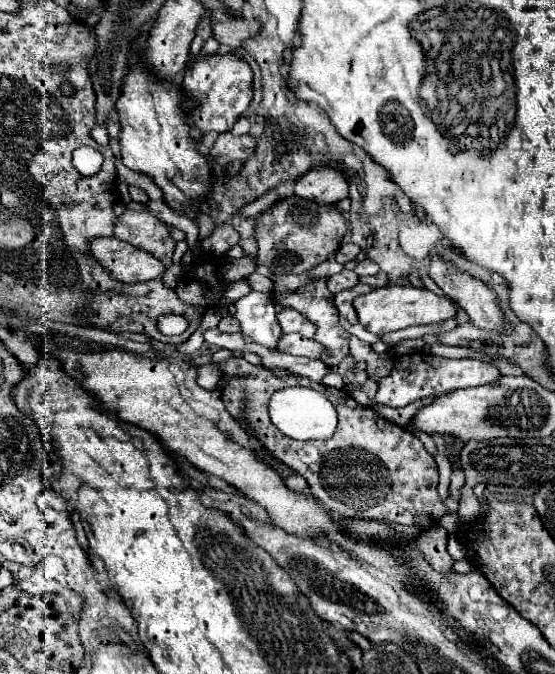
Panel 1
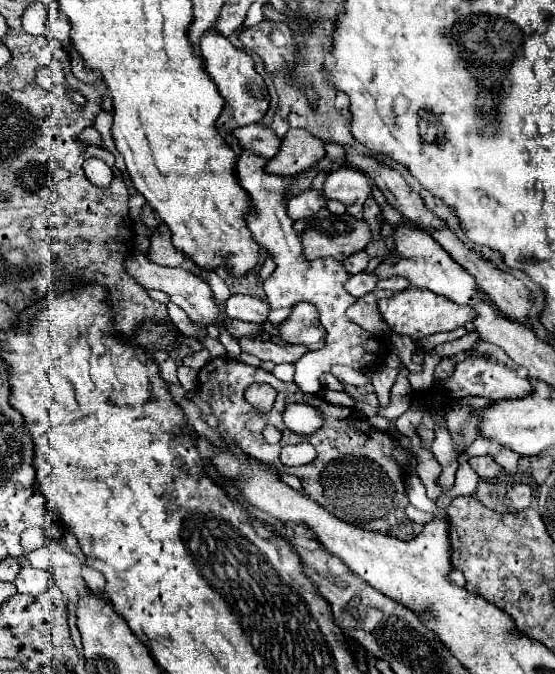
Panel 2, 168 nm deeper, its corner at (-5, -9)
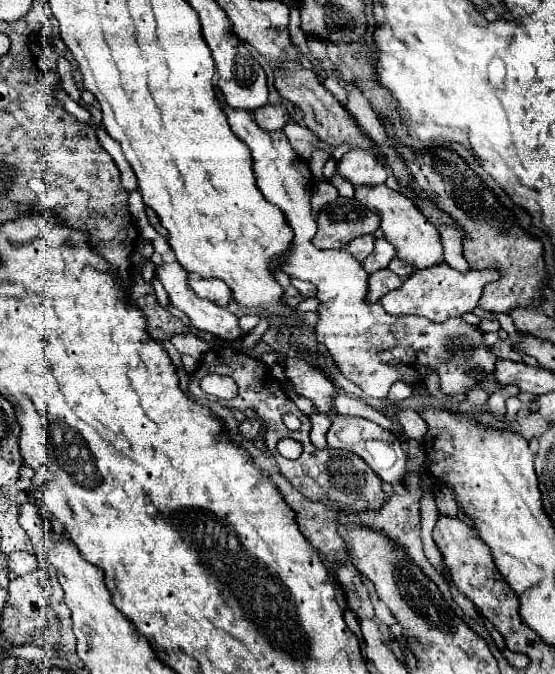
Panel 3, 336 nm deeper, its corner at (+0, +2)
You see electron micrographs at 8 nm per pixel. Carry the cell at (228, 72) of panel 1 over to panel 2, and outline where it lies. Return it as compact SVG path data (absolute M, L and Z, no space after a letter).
M209 29L201 37L199 53L201 53L207 75L215 83L219 95L225 99L225 107L223 107L215 127L219 131L233 131L237 127L245 127L245 125L253 125L253 123L261 121L261 117L265 115L265 111L269 107L269 93L263 83L263 77L253 67L251 55L243 49L233 47L233 43L227 37L217 35L213 29Z

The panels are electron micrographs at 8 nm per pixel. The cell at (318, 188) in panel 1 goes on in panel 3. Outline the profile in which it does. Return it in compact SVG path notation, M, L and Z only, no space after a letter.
M352 148L338 164L338 172L354 186L376 186L384 184L388 170L380 156L370 150Z

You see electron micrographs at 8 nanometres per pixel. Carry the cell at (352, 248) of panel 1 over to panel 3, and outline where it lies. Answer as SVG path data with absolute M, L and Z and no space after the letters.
M360 236L360 238L356 238L356 240L352 240L350 244L348 244L348 248L346 248L356 260L364 260L372 250L374 250L374 236Z

